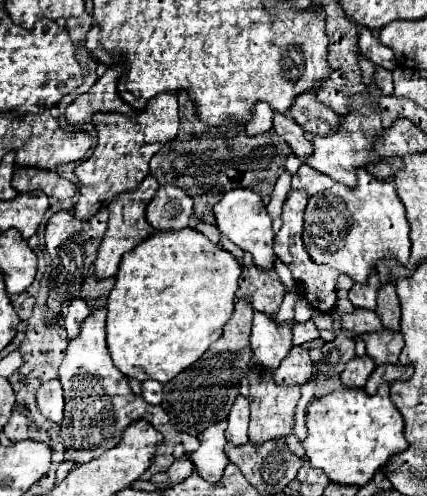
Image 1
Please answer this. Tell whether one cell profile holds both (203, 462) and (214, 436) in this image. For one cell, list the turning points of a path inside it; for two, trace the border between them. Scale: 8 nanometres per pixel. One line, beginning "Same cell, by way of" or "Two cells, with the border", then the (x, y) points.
Same cell, by way of (209, 449)

